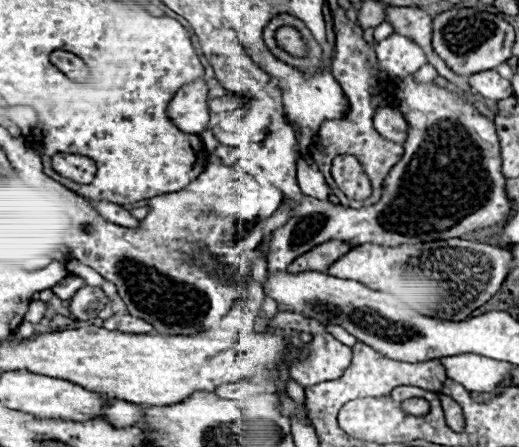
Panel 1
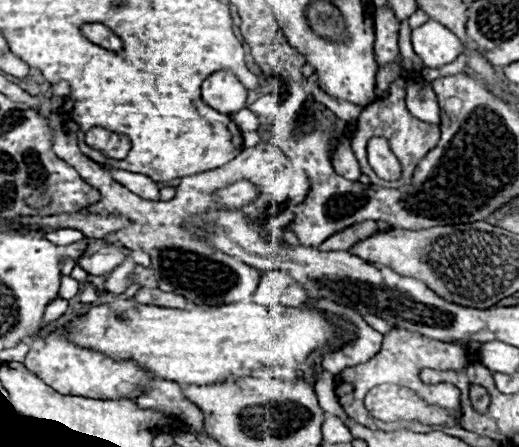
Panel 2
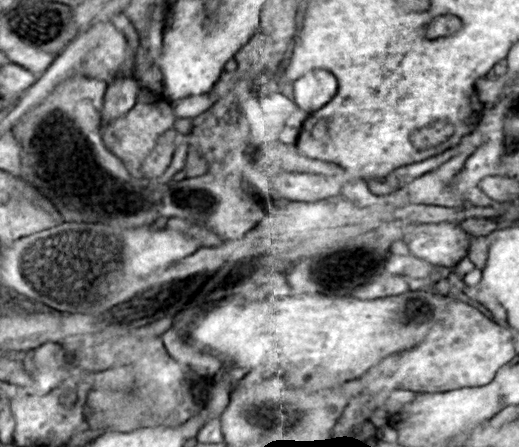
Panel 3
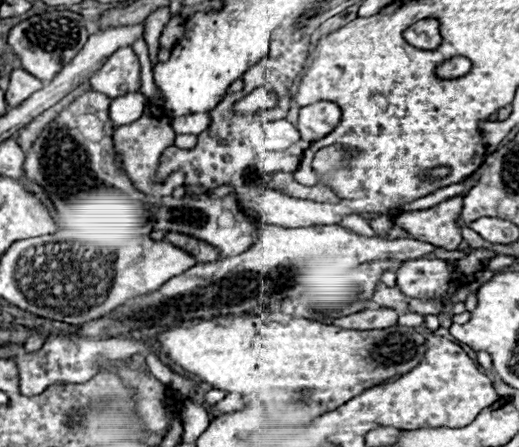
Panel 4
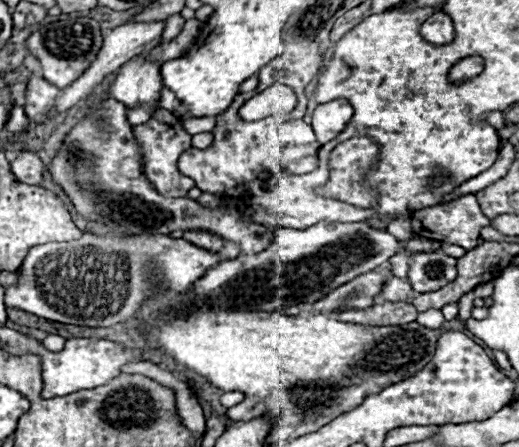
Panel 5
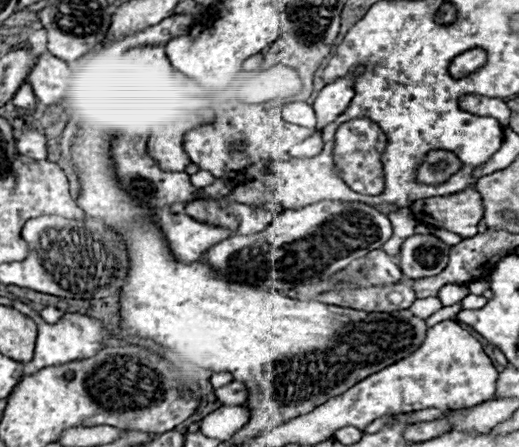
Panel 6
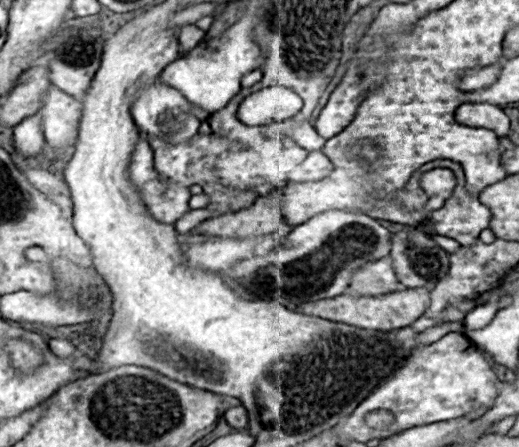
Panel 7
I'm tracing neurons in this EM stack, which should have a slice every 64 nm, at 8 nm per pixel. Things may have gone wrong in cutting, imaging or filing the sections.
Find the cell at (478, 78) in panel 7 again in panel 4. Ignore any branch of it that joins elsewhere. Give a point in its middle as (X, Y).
(456, 67)

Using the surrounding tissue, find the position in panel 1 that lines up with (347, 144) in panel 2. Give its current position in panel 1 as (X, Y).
(312, 162)

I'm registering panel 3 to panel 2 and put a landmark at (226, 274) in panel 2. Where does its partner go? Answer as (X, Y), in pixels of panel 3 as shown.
(317, 269)

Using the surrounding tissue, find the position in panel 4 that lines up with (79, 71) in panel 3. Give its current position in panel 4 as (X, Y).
(85, 80)

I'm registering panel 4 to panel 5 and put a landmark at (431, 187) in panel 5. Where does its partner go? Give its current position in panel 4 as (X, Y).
(416, 190)

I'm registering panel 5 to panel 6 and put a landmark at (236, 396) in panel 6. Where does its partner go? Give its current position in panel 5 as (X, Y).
(246, 416)

